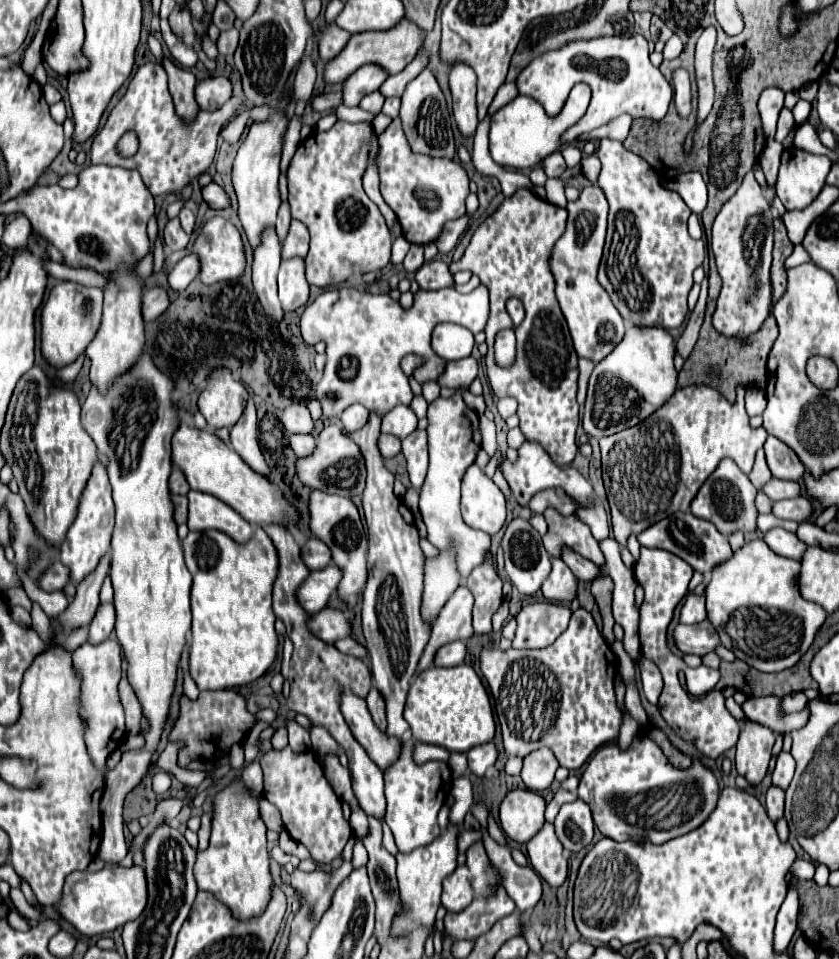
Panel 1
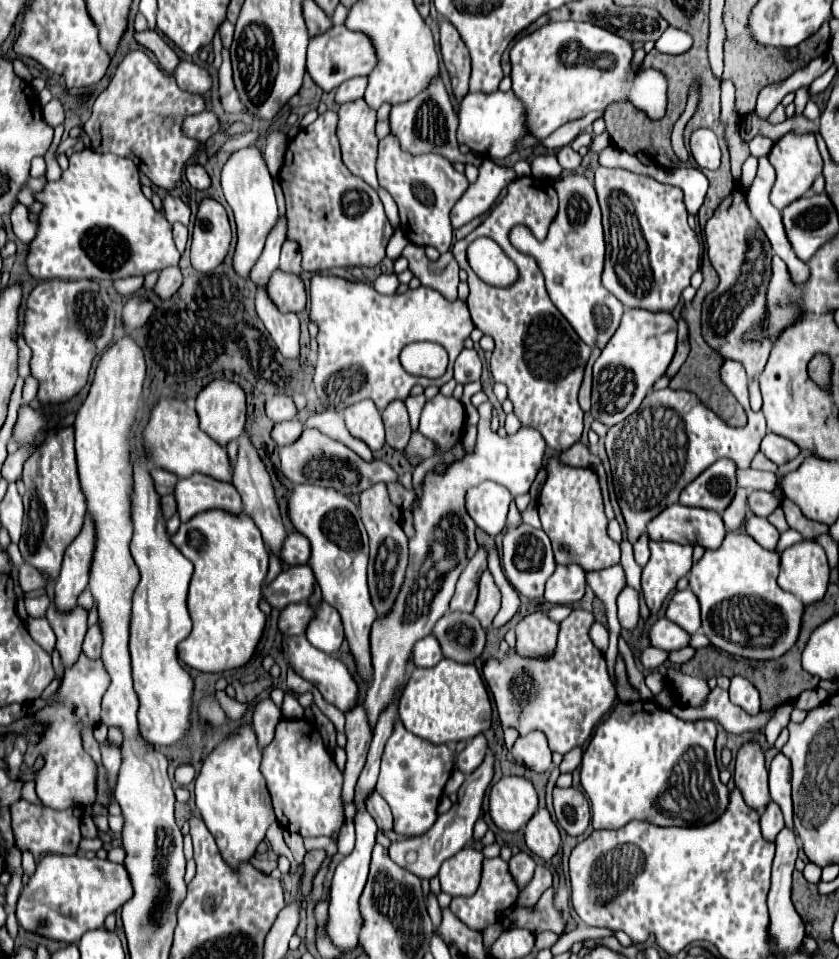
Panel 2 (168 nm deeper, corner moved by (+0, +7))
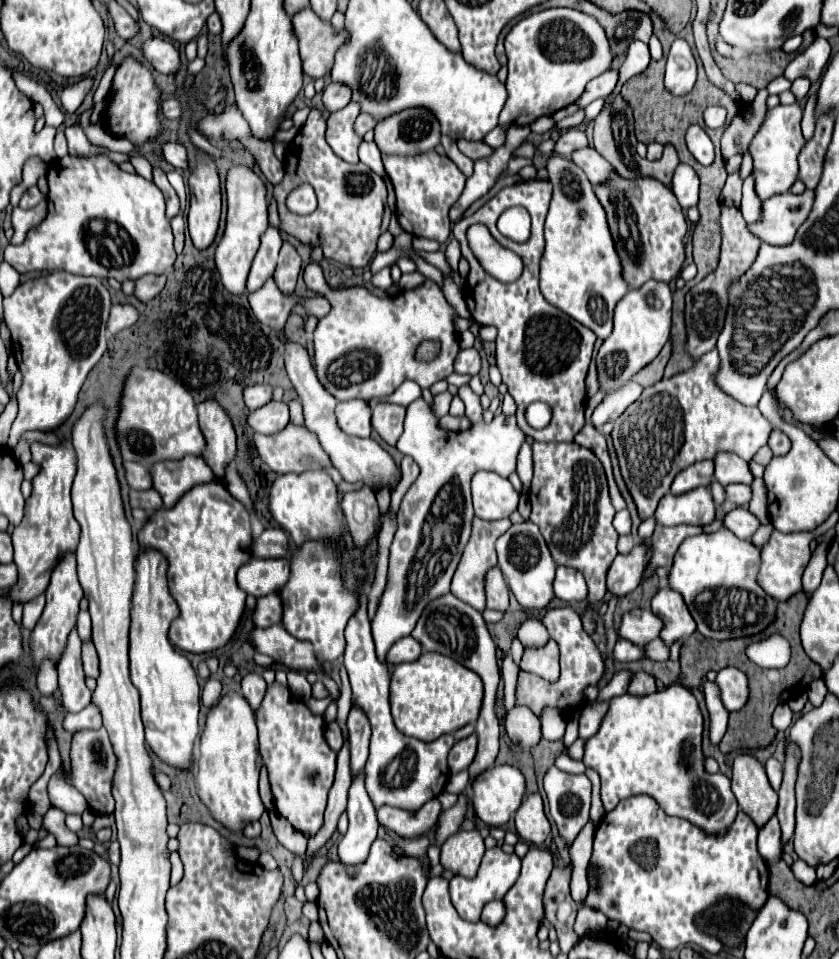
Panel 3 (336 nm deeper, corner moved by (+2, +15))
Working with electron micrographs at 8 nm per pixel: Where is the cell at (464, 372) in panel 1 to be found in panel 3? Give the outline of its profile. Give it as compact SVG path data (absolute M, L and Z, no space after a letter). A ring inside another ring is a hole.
M468 348L468 350L460 350L454 362L454 370L458 374L468 374L468 376L476 376L480 372L480 354L476 348Z

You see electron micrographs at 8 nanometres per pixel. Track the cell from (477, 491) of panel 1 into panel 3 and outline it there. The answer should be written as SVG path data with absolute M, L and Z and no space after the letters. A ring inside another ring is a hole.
M476 472L472 478L474 512L482 520L508 518L518 508L520 494L512 488L508 478L494 472Z

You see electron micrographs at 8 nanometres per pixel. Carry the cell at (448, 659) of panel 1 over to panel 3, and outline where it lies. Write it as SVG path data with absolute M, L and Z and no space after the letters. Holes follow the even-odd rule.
M406 636L406 638L400 638L390 650L388 650L388 656L386 656L386 662L396 666L396 664L402 664L402 662L412 662L416 660L418 656L422 654L422 646L412 640L412 636Z

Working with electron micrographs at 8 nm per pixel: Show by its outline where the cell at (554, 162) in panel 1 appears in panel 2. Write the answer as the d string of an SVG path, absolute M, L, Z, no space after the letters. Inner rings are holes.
M564 146L556 152L558 156L558 164L564 168L564 170L576 170L582 162L582 156L578 152L574 152L570 146Z

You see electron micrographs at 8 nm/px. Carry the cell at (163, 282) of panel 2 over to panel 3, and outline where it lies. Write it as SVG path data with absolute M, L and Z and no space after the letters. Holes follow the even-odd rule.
M148 274L148 276L142 276L140 280L136 280L136 286L134 286L134 296L140 300L140 302L148 302L152 300L166 284L166 276L154 276L154 274Z

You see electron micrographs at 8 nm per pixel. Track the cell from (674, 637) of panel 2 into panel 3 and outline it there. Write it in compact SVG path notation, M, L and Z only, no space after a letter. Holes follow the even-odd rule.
M630 610L622 616L618 638L628 640L636 646L644 646L650 640L658 638L662 630L662 620L658 616L652 616L650 610Z

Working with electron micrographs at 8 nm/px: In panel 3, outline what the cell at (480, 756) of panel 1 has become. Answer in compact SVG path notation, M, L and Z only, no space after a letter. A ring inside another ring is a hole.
M476 734L464 738L464 740L458 740L452 750L450 750L450 756L448 756L448 764L450 764L450 772L456 774L456 772L462 772L466 770L472 760L476 756Z

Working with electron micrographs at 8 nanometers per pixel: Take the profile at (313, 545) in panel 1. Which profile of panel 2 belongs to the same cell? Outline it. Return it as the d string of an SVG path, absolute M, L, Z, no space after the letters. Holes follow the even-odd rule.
M300 532L288 534L288 538L282 546L282 560L288 562L290 566L308 564L308 560L310 560L310 542L306 540L306 536L302 536Z

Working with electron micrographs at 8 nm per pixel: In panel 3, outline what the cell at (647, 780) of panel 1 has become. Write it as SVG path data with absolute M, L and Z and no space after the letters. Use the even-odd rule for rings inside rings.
M672 684L662 692L654 692L650 696L632 696L622 694L610 700L610 710L592 738L586 742L584 764L598 770L602 778L602 802L606 812L616 808L616 804L624 798L636 794L652 796L670 816L684 818L704 830L706 834L722 834L730 828L738 814L738 802L730 790L730 780L724 774L706 774L704 772L704 756L702 756L702 730L704 720L698 708L696 698L690 690L680 684Z

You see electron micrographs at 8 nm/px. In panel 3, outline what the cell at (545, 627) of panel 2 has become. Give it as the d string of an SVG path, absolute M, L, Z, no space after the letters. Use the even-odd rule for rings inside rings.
M550 640L544 648L538 650L526 650L522 664L522 670L538 674L540 678L548 682L556 682L560 676L560 666L558 666L558 646L554 640Z

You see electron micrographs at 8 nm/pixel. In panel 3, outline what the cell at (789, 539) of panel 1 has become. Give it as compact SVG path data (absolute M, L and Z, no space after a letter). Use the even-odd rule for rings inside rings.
M744 506L730 510L724 518L724 528L728 528L732 534L736 534L738 538L744 538L744 540L748 540L756 532L758 526L760 526L760 522Z

